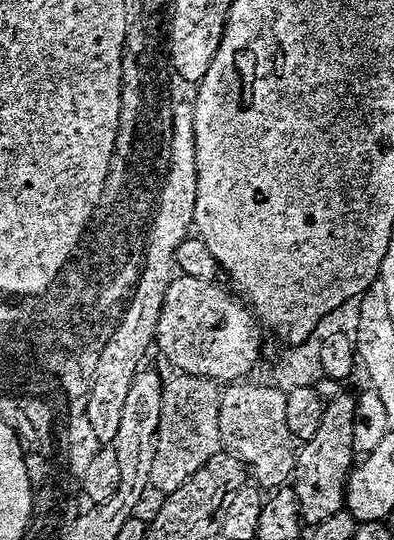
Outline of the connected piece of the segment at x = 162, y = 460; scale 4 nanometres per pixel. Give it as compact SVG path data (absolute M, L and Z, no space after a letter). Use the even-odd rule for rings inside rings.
M181 372L171 373L171 378L165 379L162 386L162 409L159 412L157 435L153 443L153 458L149 485L155 490L162 490L163 495L168 495L175 490L200 464L204 464L211 456L219 453L218 440L218 400L220 397L219 383L211 378L201 378Z

